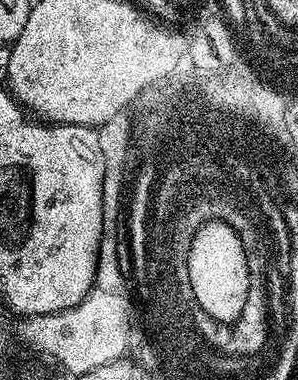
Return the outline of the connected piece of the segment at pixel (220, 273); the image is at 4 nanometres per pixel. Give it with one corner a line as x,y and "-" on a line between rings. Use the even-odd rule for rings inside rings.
223,221
207,222
192,234
187,245
191,289
208,313
213,313
213,305
217,305
217,309
229,309
229,313
213,313
213,317
222,317
225,321
229,321
229,317
237,317
237,309
244,307
248,297
249,267
233,265
233,257
246,257
246,253
237,253
237,249
244,249
240,235
-
225,265
233,265
233,269
225,269

